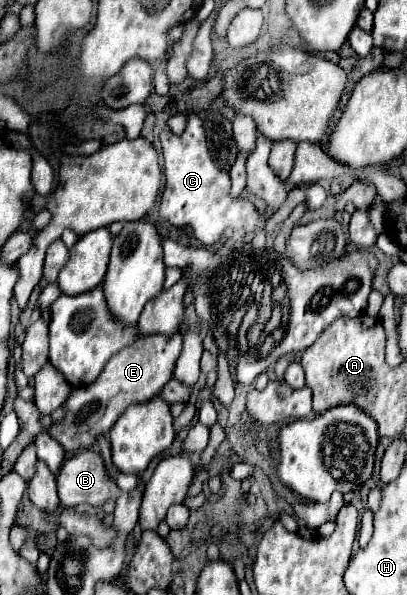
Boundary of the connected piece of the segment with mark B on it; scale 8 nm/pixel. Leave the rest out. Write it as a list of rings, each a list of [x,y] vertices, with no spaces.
[[[86,449],[64,461],[58,479],[58,493],[64,507],[74,507],[78,503],[100,507],[106,499],[116,499],[120,489],[114,477],[110,477],[100,453]]]

